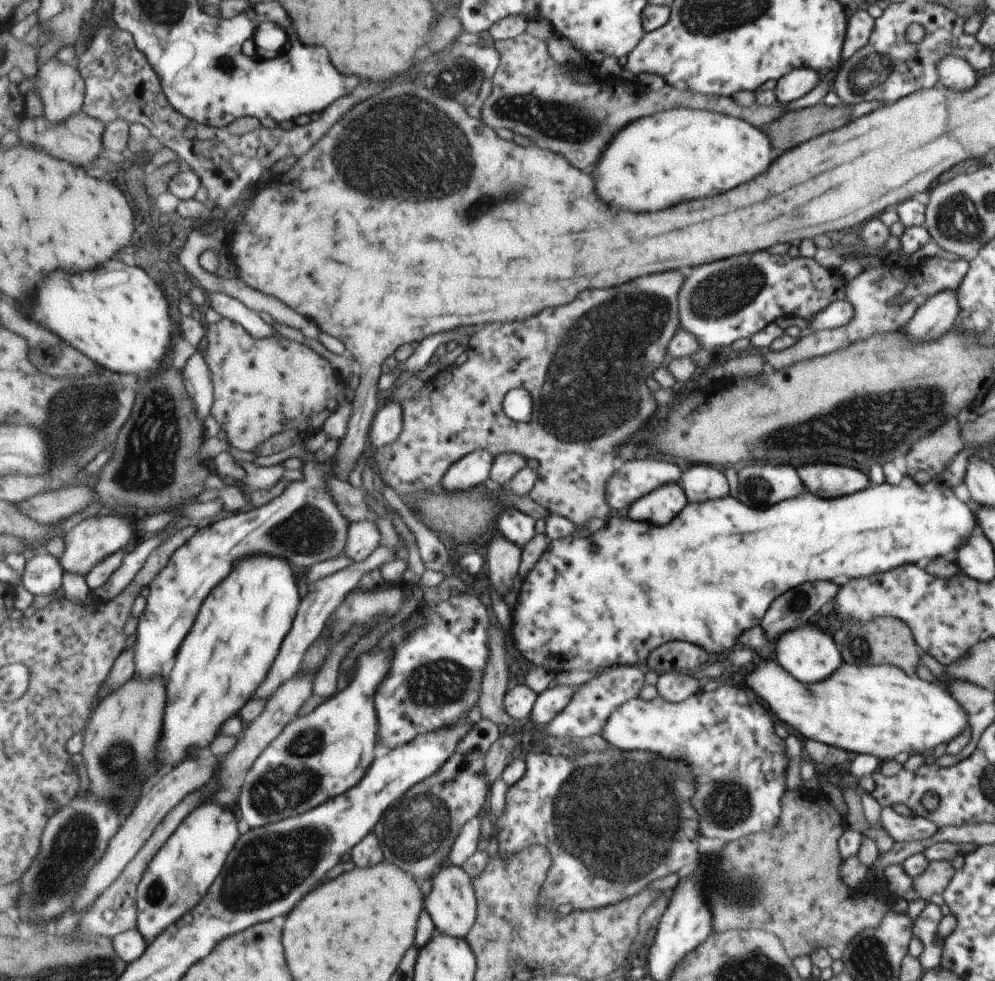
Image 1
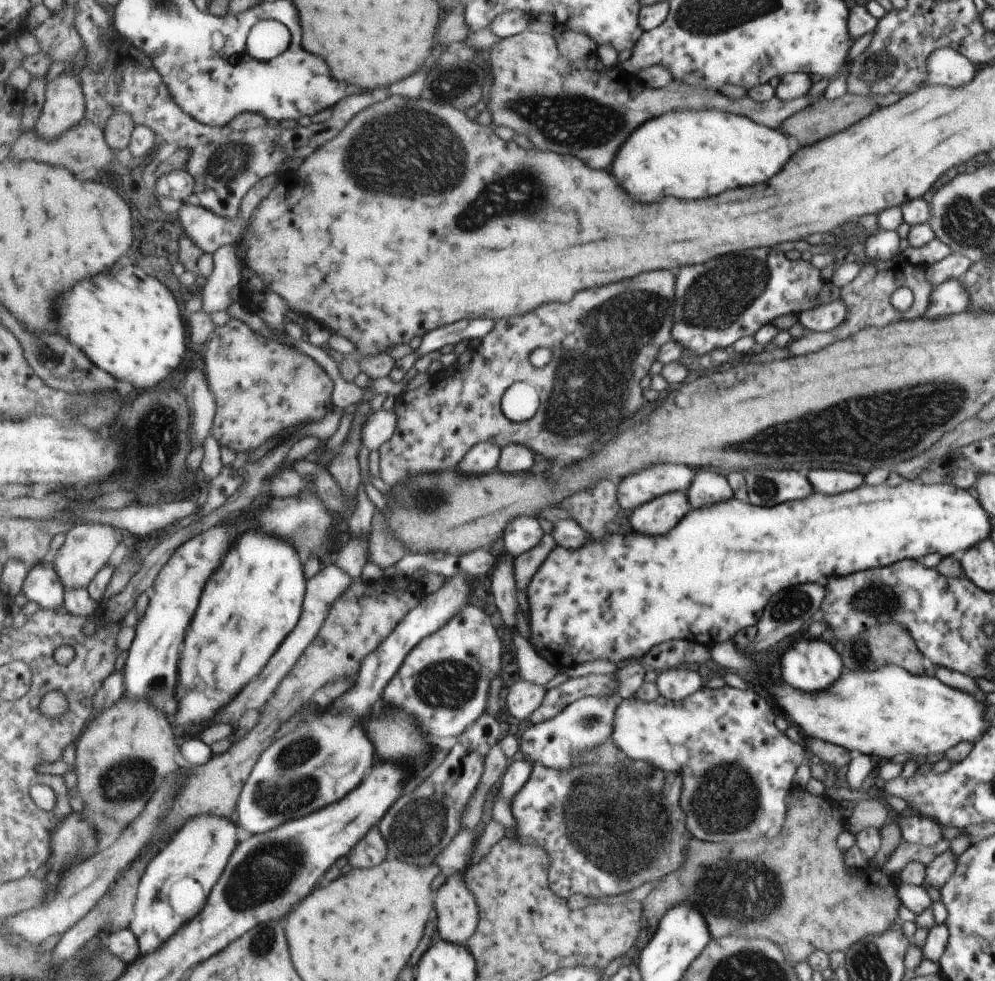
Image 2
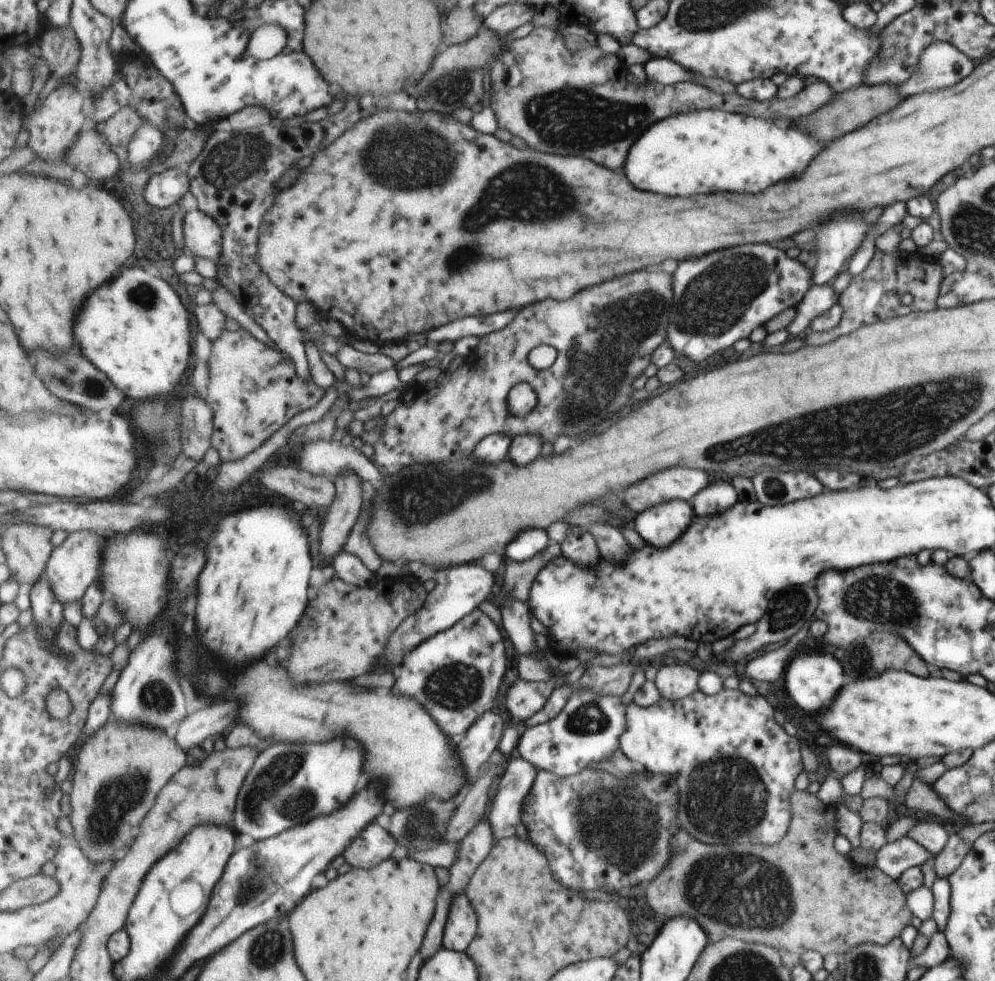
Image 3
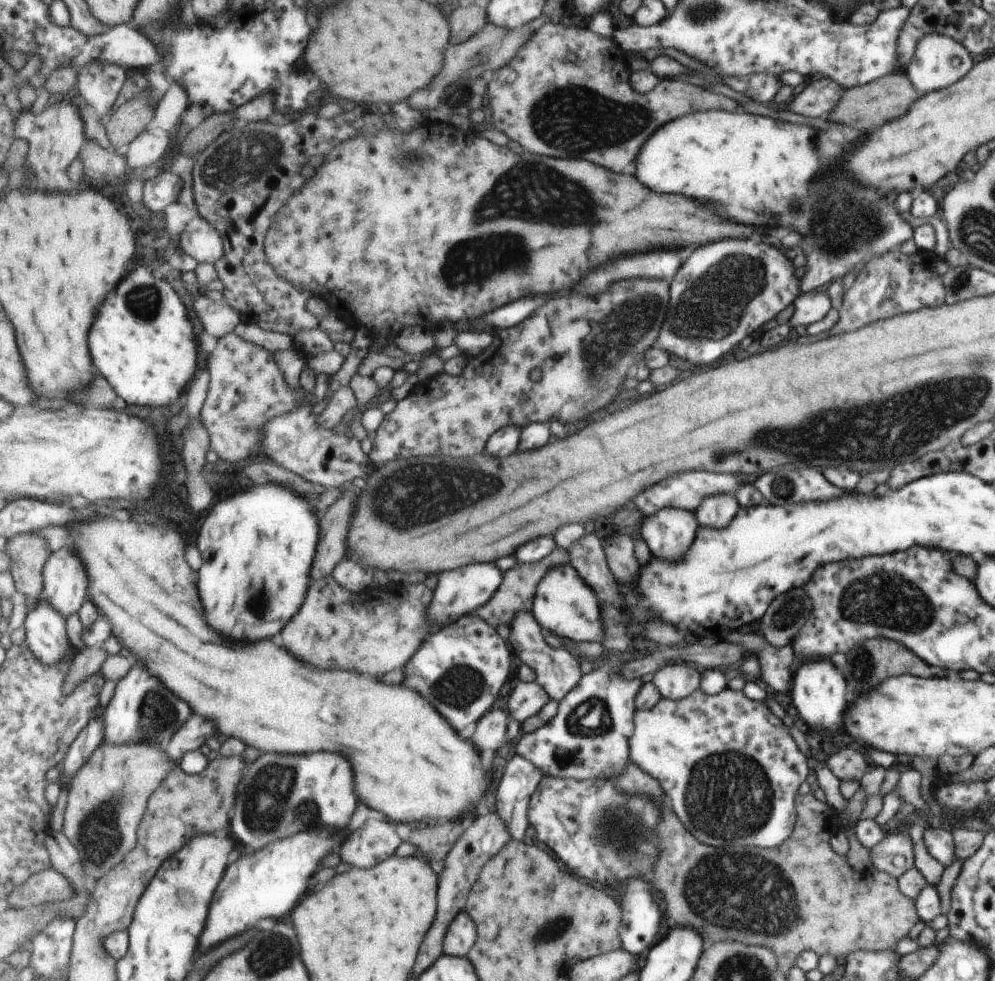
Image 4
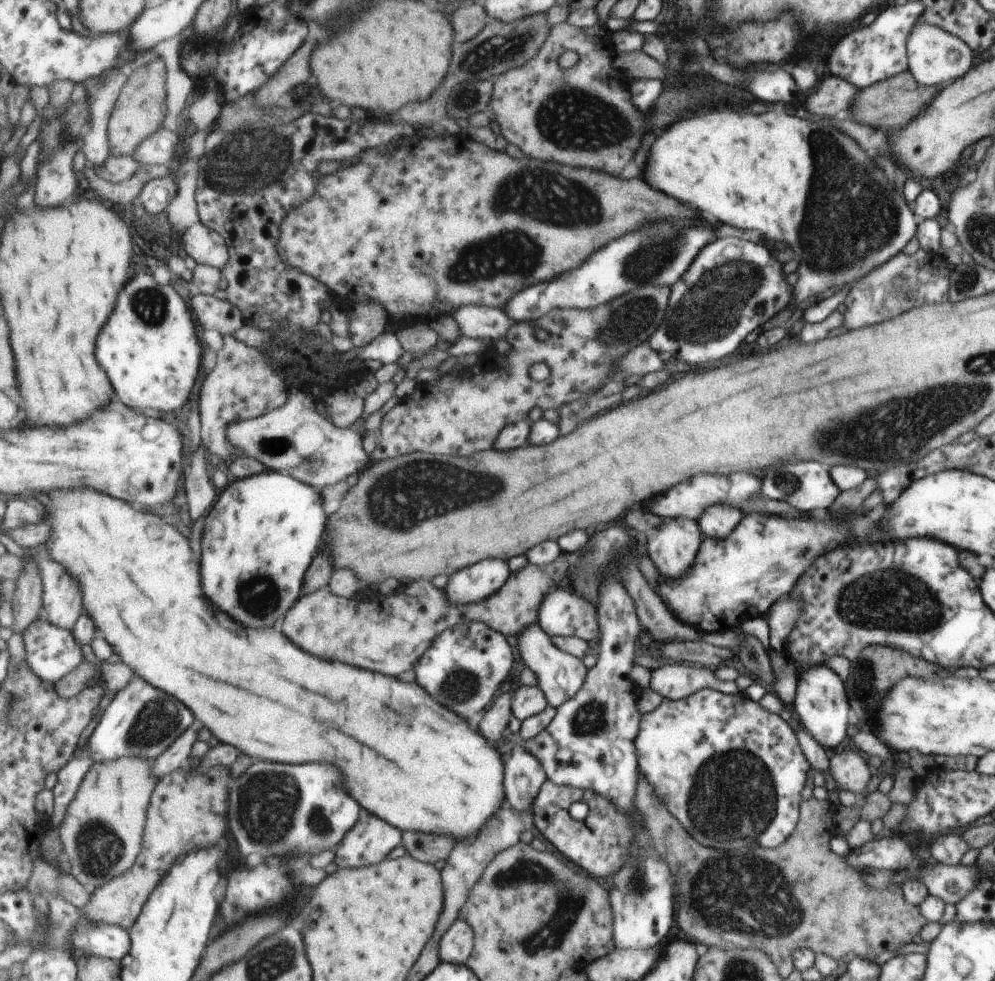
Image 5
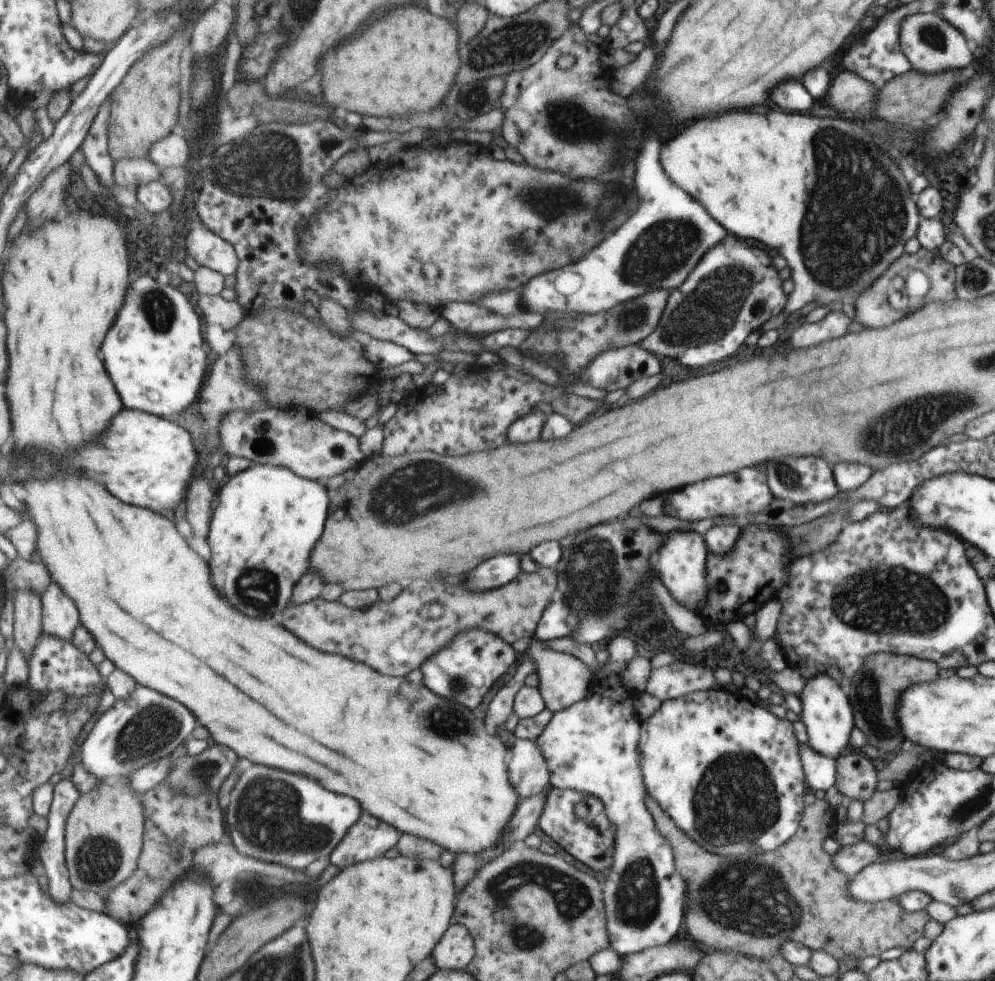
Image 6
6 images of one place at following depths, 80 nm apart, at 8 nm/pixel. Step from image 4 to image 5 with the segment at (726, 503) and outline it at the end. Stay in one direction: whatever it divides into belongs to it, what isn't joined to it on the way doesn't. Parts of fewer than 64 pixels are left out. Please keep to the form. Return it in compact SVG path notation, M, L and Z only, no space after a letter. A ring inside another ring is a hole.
M712 504L705 507L695 521L700 525L703 537L727 536L739 522L741 512L726 504Z

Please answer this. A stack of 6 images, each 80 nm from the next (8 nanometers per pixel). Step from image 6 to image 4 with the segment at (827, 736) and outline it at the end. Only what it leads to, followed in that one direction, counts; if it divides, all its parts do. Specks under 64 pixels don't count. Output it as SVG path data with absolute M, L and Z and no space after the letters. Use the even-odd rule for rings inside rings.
M829 660L817 663L801 664L799 668L794 668L792 672L789 687L789 702L791 702L791 712L796 721L805 720L811 728L819 728L819 730L833 730L837 726L837 732L825 734L825 736L835 736L842 732L841 724L845 718L845 680L841 676L841 672L829 664Z

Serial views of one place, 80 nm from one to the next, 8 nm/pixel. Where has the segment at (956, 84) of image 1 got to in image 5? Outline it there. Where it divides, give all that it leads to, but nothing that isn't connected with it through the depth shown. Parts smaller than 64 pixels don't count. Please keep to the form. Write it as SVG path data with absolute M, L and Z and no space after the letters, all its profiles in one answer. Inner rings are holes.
M915 22L907 35L907 70L918 85L941 86L947 80L959 78L973 66L973 60L977 58L976 54L962 40L925 23Z

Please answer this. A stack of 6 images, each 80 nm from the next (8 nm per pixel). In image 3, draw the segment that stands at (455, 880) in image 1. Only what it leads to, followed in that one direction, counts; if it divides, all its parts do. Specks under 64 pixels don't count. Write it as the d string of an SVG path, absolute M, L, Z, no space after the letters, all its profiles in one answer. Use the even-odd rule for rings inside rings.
M466 893L455 897L444 930L444 946L451 950L467 951L477 934L477 918L476 908Z

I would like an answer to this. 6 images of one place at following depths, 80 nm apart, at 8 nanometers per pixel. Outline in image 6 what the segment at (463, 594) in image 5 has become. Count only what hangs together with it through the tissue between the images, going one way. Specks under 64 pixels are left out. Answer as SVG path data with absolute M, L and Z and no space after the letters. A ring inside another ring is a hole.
M497 556L489 562L483 562L477 570L467 576L465 586L471 591L488 591L509 584L524 570L519 556Z

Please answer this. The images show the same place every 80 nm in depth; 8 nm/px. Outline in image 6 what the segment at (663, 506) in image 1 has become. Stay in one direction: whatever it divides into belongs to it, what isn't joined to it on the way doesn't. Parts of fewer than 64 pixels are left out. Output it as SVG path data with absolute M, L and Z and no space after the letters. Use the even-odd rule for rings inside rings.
M693 530L671 531L664 536L664 544L652 554L650 563L657 572L655 576L661 580L669 594L679 604L695 610L701 604L705 605L705 598L711 596L711 586L705 584L705 566L707 566L707 544L703 536Z

